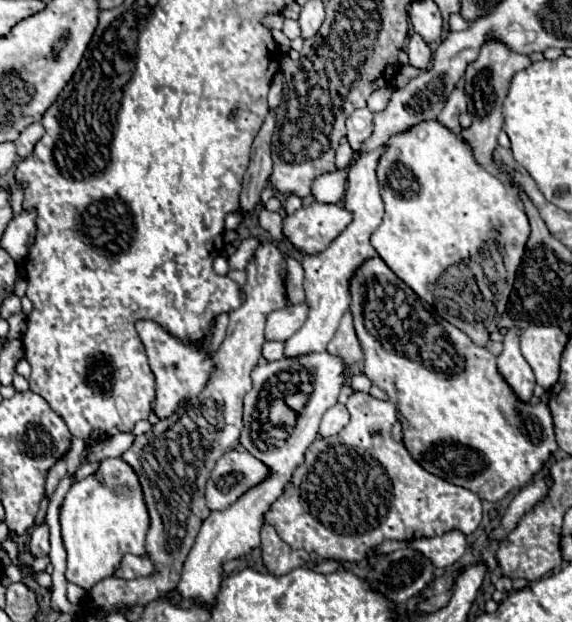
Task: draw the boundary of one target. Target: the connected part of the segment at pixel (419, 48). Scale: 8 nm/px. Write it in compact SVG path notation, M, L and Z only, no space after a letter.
M413 33L413 35L409 37L407 55L409 55L409 63L411 63L413 67L419 67L419 69L425 69L425 67L431 65L431 61L433 61L431 45L429 45L419 33Z

